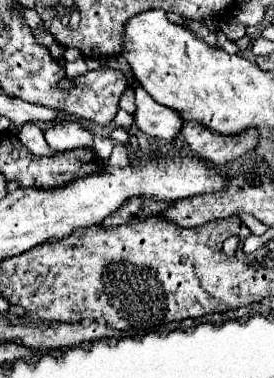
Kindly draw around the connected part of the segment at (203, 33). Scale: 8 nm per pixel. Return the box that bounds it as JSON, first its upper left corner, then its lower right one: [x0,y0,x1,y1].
[186,20,216,46]

